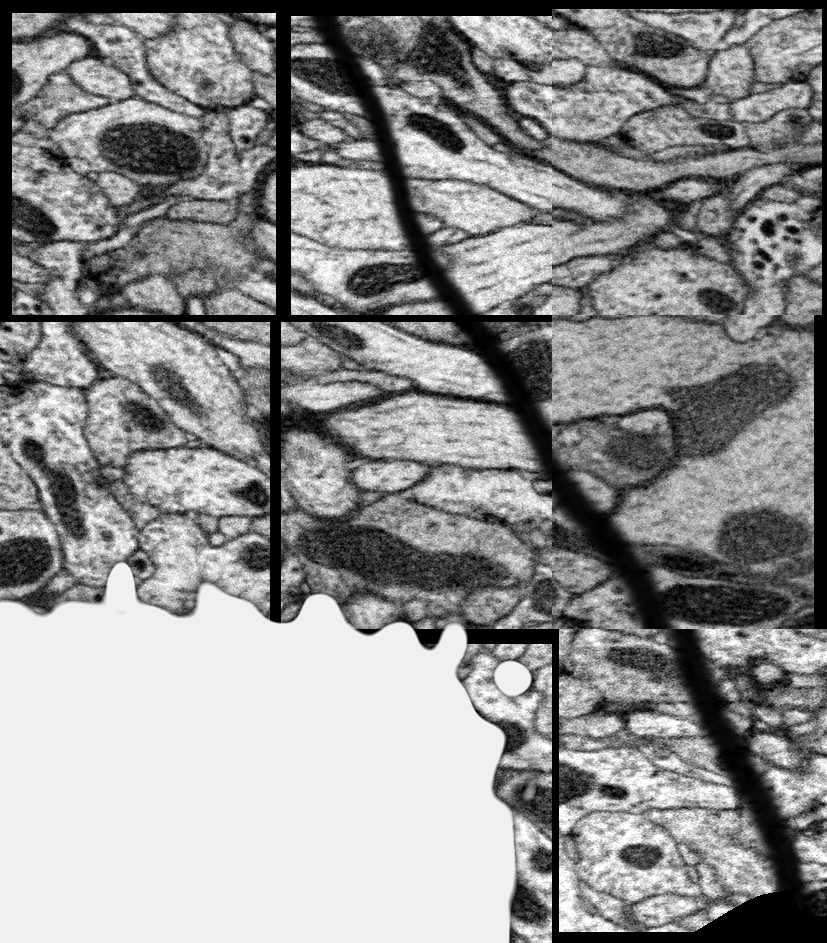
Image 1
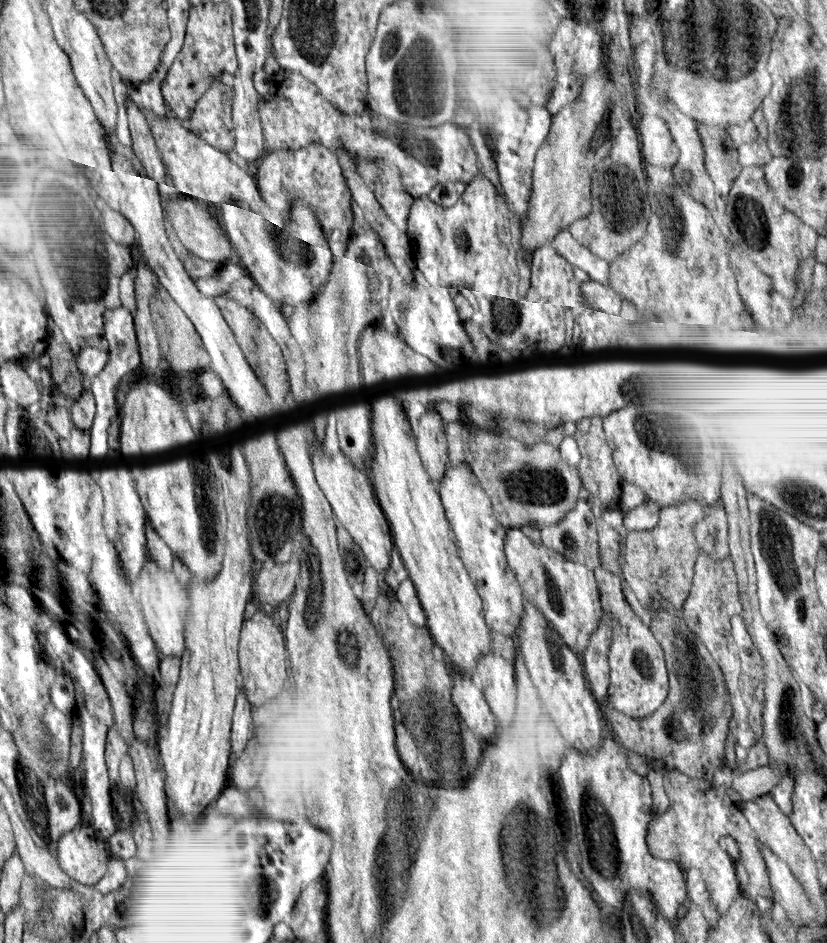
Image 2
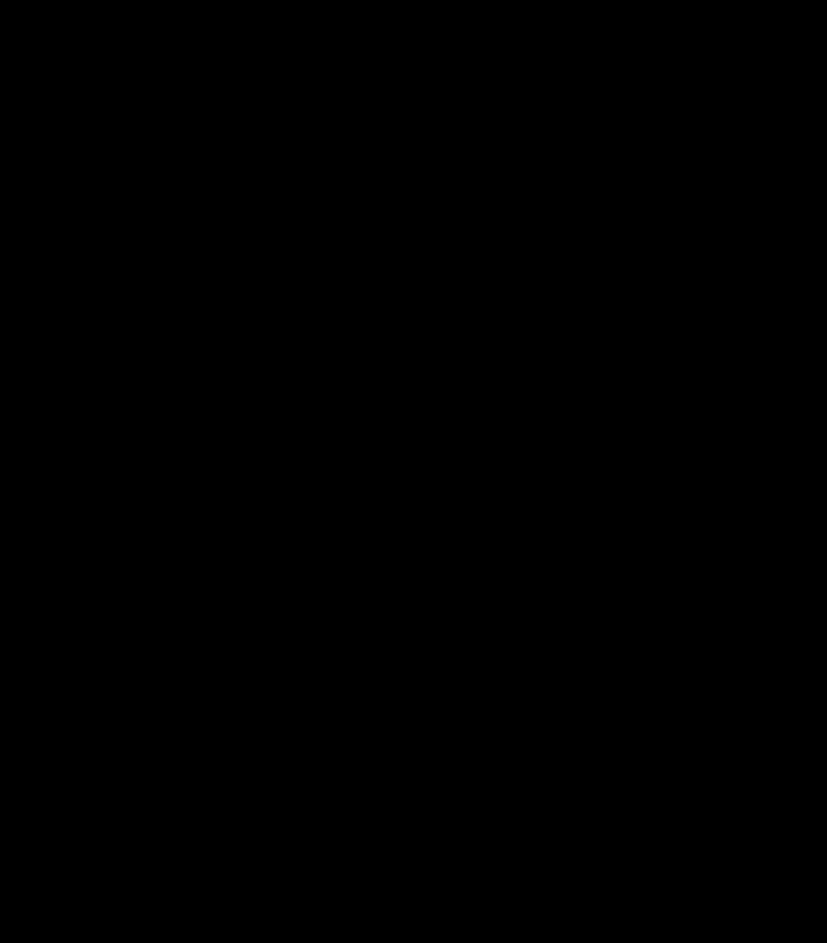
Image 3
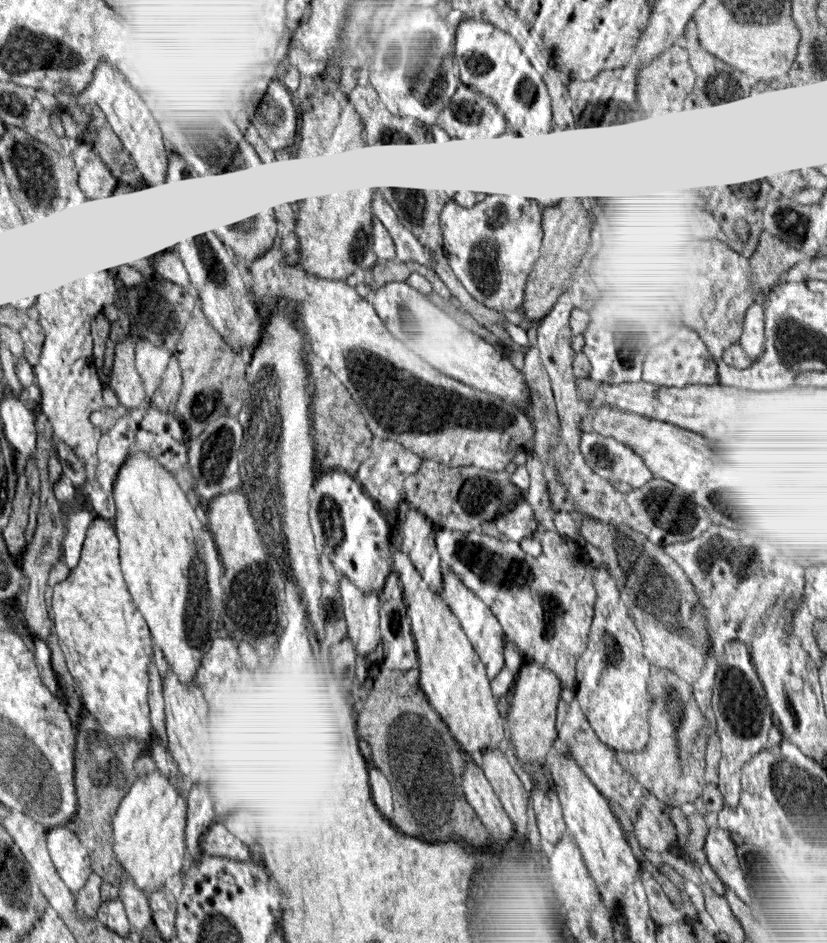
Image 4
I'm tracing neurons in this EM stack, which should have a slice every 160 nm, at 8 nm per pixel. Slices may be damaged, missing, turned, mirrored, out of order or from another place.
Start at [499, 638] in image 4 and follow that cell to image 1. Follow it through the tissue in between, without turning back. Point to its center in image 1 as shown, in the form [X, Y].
[501, 495]

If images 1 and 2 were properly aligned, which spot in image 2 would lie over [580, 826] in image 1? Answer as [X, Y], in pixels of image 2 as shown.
[825, 557]

